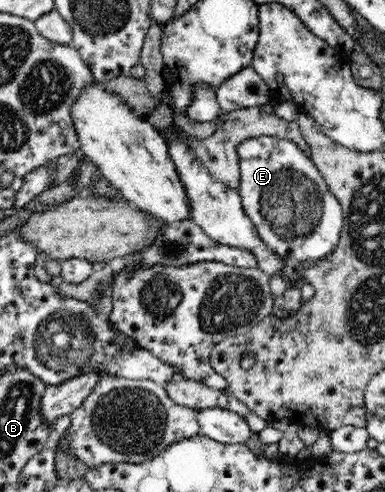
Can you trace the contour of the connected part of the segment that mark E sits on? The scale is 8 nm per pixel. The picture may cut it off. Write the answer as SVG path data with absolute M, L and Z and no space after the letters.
M260 135L242 141L237 146L240 157L240 184L238 192L245 213L257 228L267 247L281 258L294 257L298 262L319 262L327 259L337 247L343 229L343 208L327 189L315 162L293 140Z

